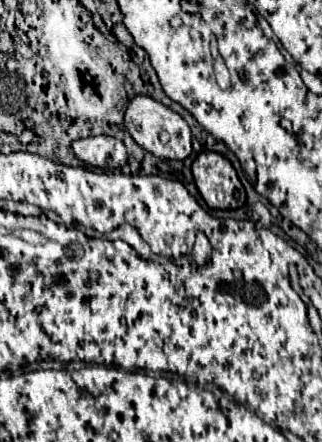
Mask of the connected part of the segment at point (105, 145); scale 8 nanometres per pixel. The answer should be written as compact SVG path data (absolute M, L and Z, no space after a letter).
M92 136L72 142L74 154L84 164L102 168L102 170L116 170L122 168L128 160L126 146L110 136Z

